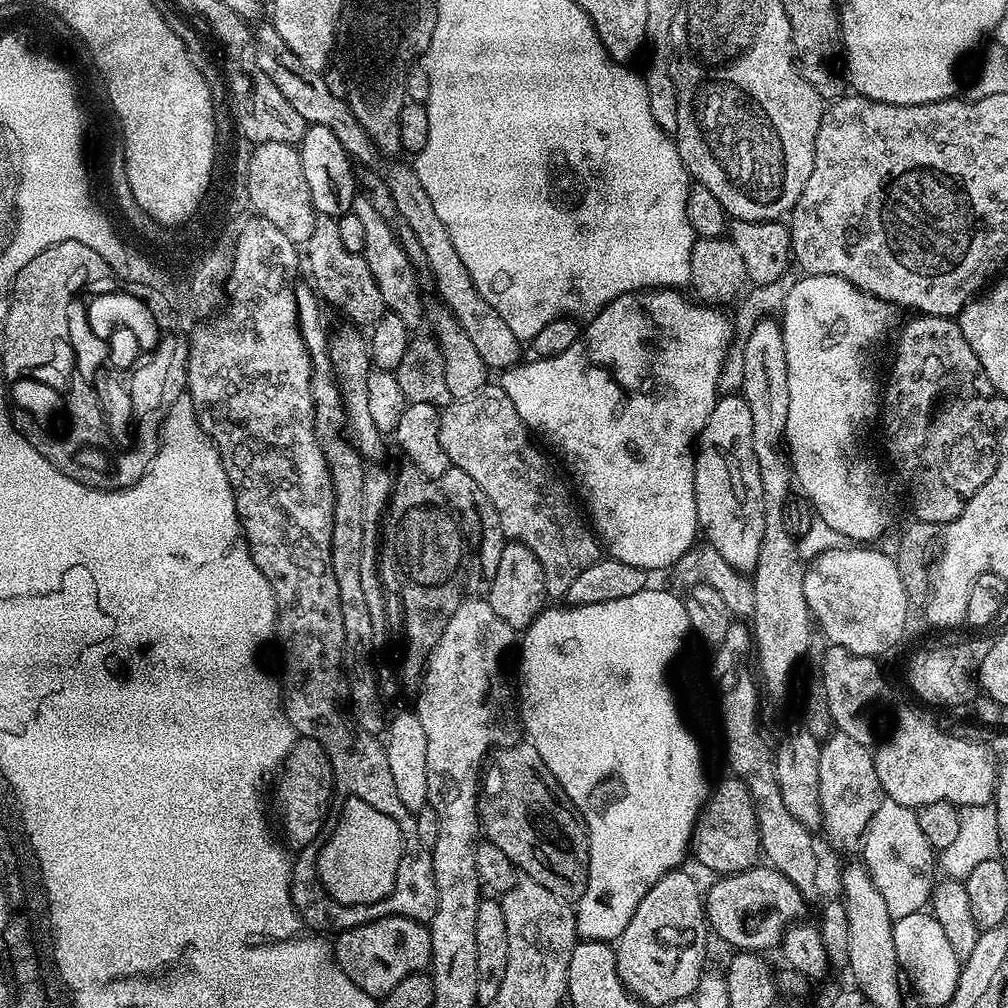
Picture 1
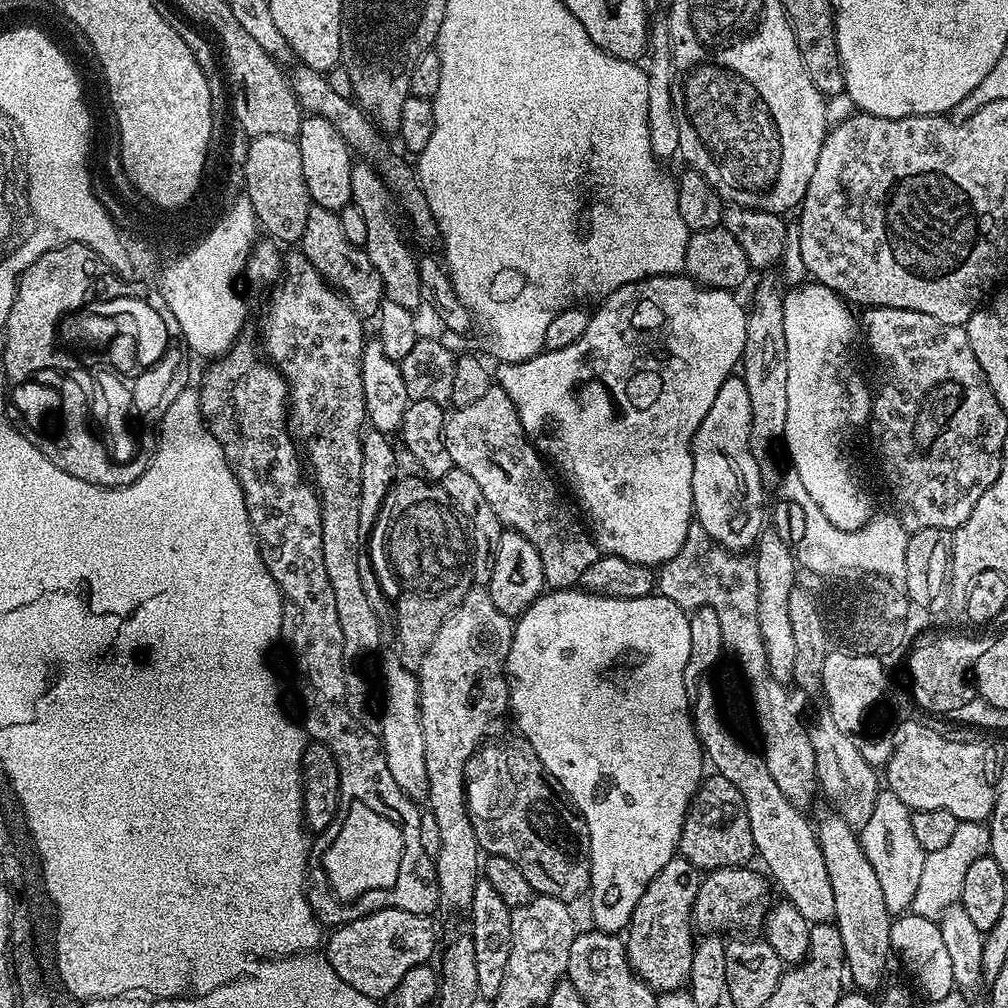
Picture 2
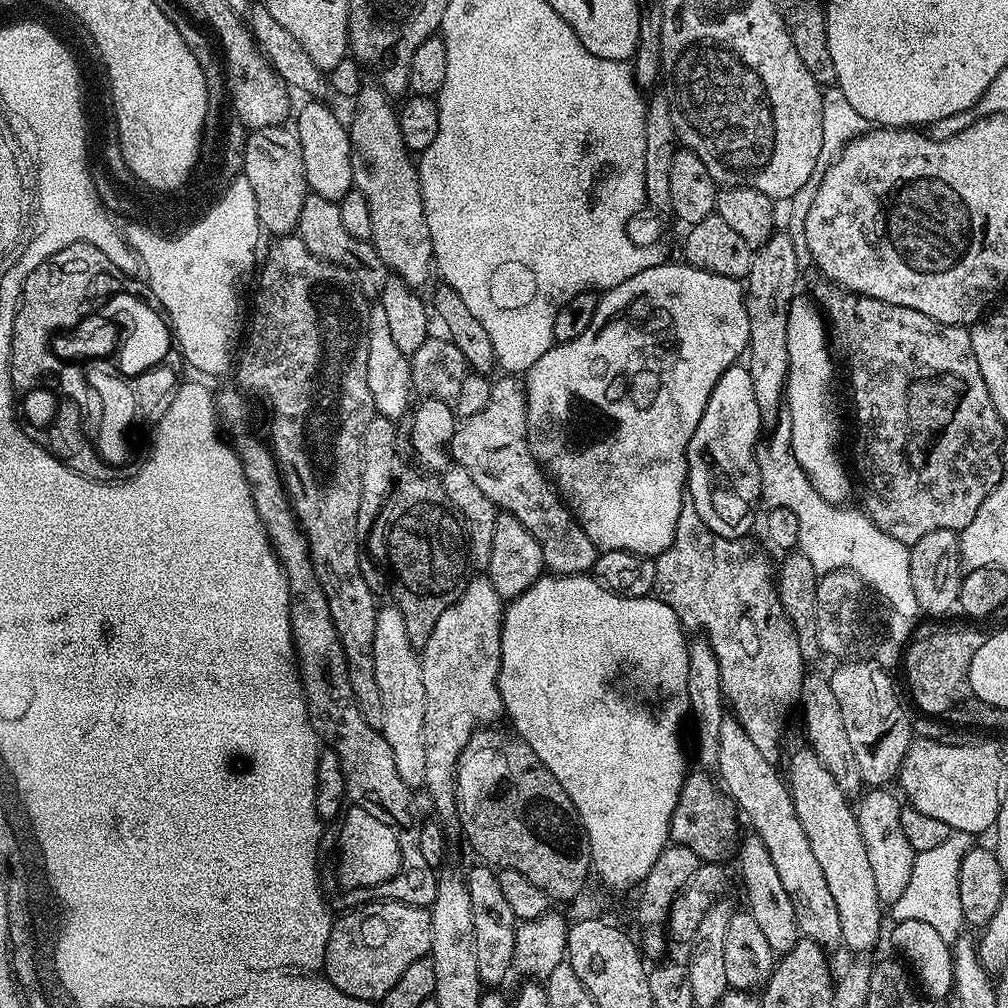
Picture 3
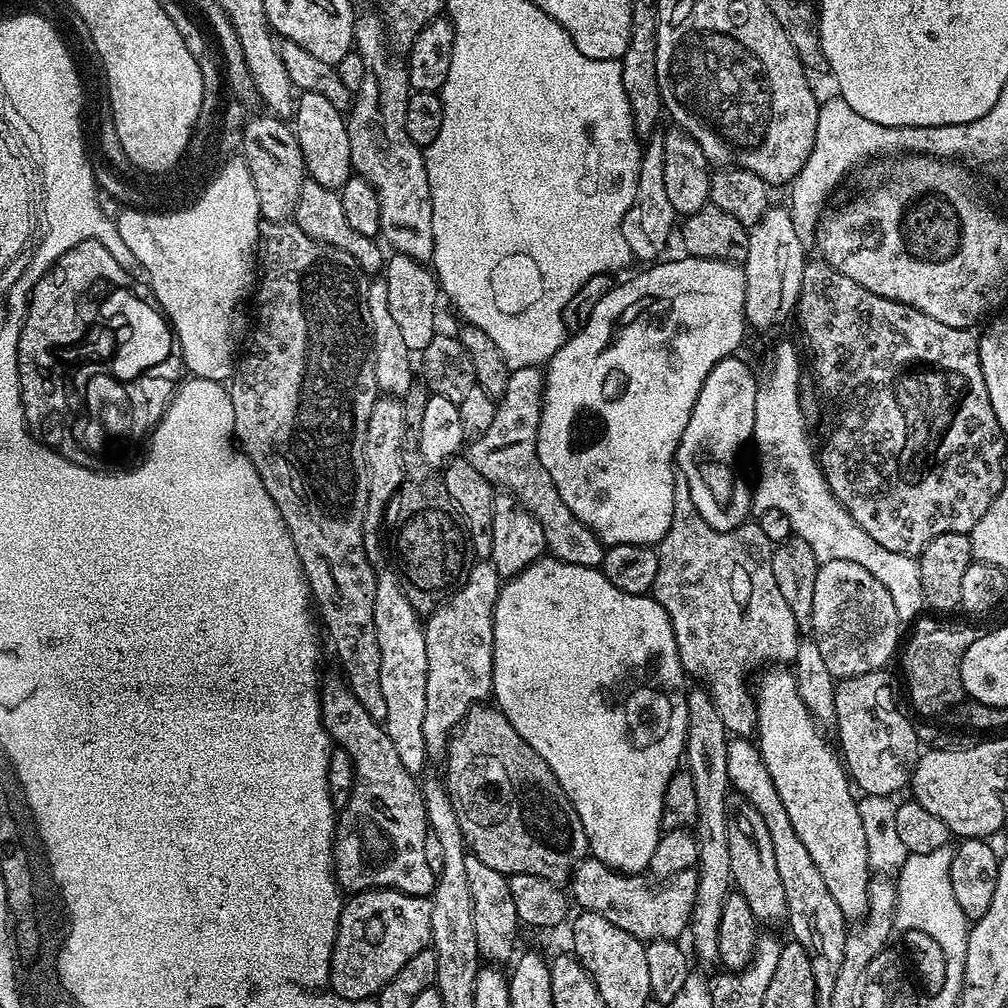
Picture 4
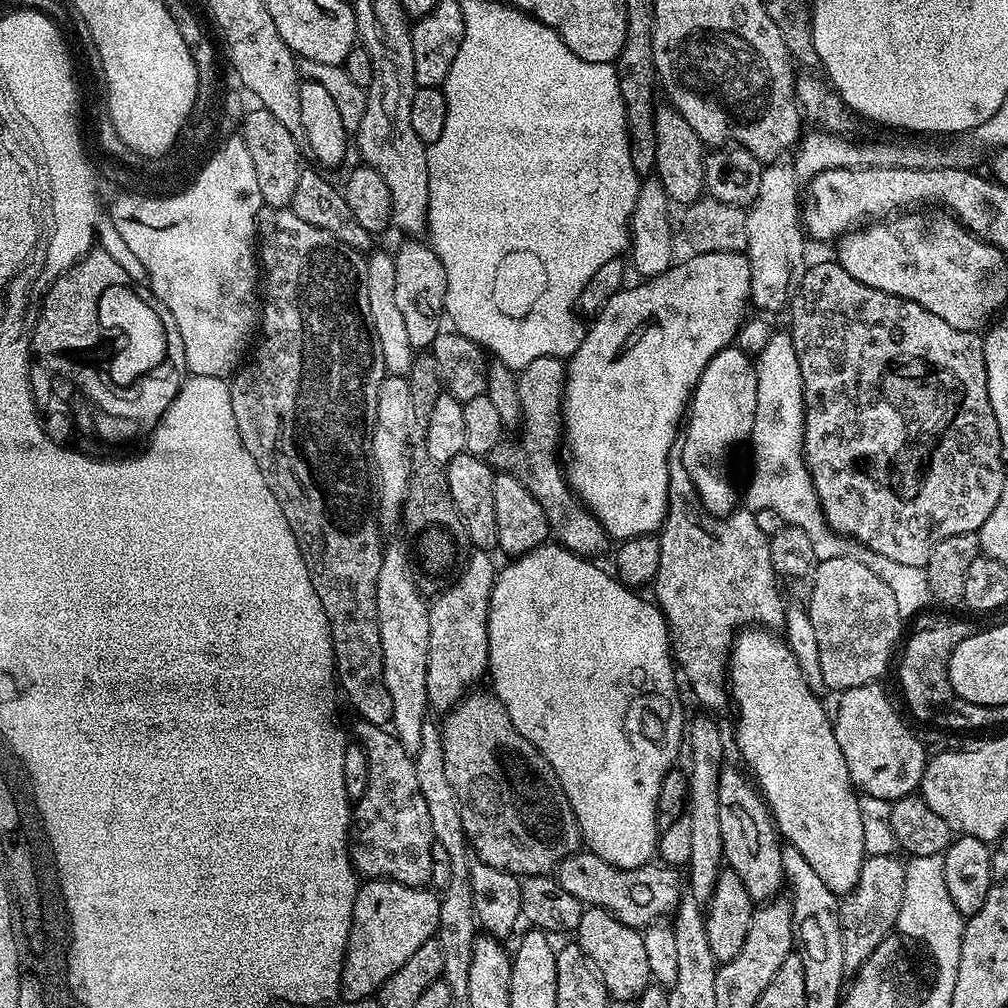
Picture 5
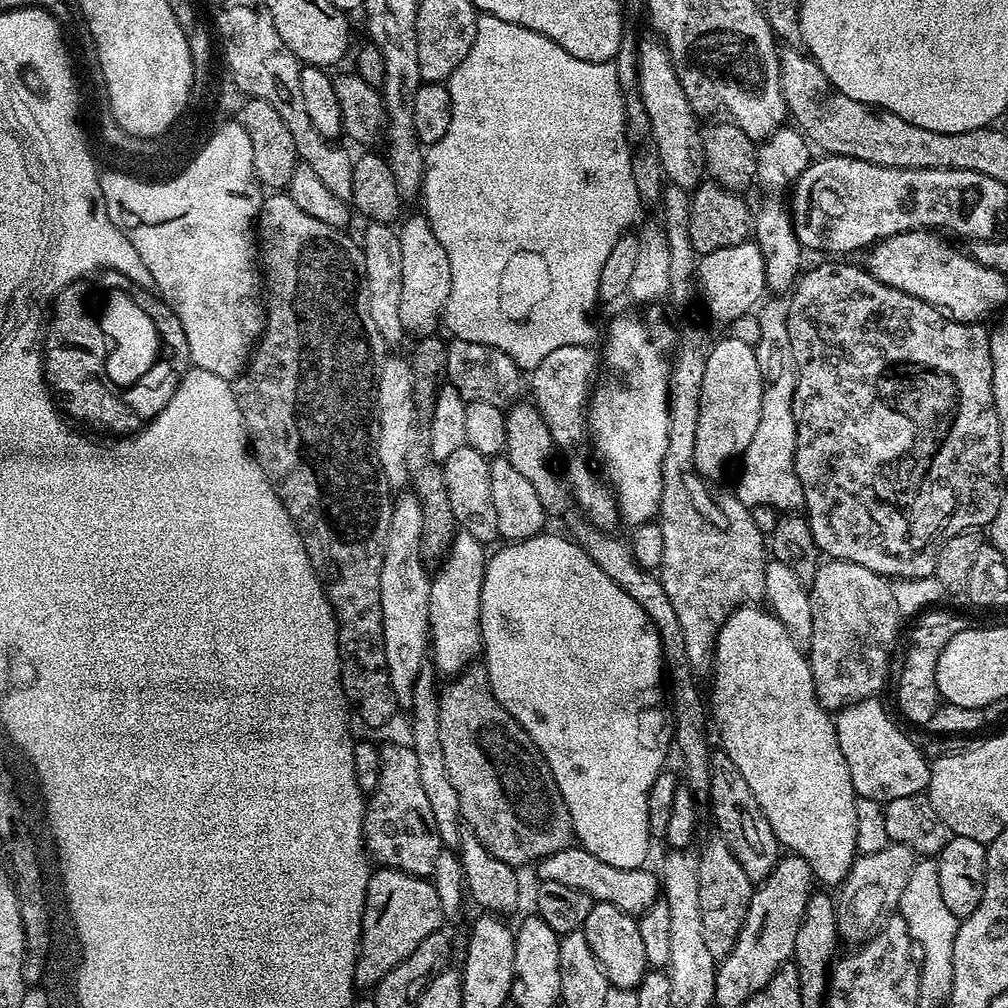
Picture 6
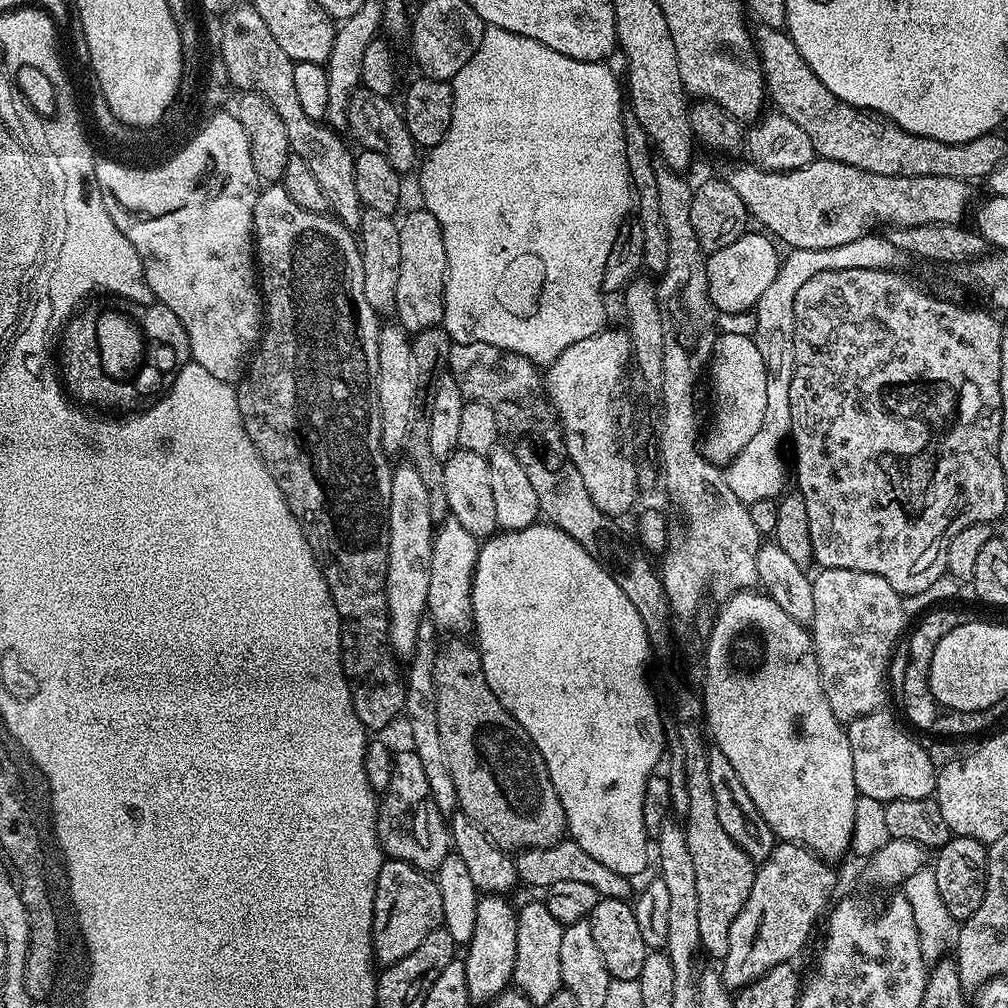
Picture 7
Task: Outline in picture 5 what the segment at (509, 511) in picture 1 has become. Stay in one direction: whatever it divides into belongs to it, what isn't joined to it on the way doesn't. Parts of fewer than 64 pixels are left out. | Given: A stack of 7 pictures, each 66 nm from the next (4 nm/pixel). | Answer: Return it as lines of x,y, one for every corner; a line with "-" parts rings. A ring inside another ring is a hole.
547,356
546,358
534,358
530,366
519,369
516,385
518,386
518,398
520,399
520,414
522,417
522,429
524,437
517,444
501,442
490,453
497,469
505,472
513,472
518,479
534,494
538,500
538,506
546,510
546,522
549,533
554,537
555,543
561,544
566,550
585,558
600,558
610,545
610,537
602,522
590,511
583,500
568,486
565,473
556,465
556,456
552,451
556,448
556,438
562,434
562,405
564,403
564,382
566,379
566,364
561,357

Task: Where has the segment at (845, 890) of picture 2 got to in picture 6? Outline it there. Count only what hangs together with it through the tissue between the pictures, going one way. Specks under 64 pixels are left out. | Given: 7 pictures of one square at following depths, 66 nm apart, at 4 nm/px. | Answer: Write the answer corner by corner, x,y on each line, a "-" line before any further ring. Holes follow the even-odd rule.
745,606
738,608
728,615
724,625
720,627
720,633
716,636
716,651
712,657
711,676
712,700
710,696
710,716
714,721
715,731
716,728
720,731
719,747
730,758
730,762
734,762
734,766
738,766
738,771
742,773
742,778
746,778
746,782
750,785
750,791
754,794
754,799
757,800
762,814
766,814
766,822
770,822
770,830
774,830
774,834
780,839
781,845
789,853
801,856
807,862
813,877
819,883
821,880
822,883
833,884
833,886
843,884
858,855
856,851
856,839
858,838
856,802
858,797
854,786
850,782
850,770
846,766
846,758
842,756
842,750
838,746
833,717
830,715
829,709
825,708
816,696
812,668
808,665
805,649
789,634
786,626
782,626
779,618
767,607

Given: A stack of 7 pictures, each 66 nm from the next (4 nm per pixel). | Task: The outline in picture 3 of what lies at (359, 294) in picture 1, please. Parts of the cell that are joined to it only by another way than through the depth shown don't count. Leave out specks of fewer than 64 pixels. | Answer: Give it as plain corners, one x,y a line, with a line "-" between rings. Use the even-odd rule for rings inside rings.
310,194
306,202
302,202
302,218
298,218
296,232
300,240
306,242
306,250
310,250
310,254
323,260
330,260
333,264
339,264
340,267
346,269
352,276
352,283
359,288
361,296
379,297
380,291
384,289
388,281
389,270
371,242
354,238
346,231
337,201

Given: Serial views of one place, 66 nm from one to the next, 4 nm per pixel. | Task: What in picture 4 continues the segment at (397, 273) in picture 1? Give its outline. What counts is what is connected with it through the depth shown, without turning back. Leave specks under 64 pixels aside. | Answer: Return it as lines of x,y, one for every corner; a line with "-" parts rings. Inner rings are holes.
361,11
356,17
354,44
362,54
366,78
362,78
362,86
354,94
346,116
352,171
366,178
378,194
383,243
401,256
428,262
434,250
434,218
424,154
421,145
406,134
406,106
410,95
408,69
405,61
397,58
389,47
383,19
372,12

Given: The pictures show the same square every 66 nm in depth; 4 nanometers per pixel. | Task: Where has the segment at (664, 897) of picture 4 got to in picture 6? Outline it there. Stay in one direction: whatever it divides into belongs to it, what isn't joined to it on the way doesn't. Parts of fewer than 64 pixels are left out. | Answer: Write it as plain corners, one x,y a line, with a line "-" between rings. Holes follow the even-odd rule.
569,846
558,850
558,854
547,856
535,865
534,871
543,882
558,882
575,892
590,894
594,902
610,902
631,916
640,917
658,898
658,876
655,871
647,872
647,867
619,868
602,862
579,846

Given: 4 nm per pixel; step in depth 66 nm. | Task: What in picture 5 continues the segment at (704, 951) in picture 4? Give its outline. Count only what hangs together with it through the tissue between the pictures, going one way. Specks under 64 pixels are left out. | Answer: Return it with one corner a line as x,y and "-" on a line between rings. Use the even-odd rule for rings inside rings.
707,715
696,716
687,721
686,724
686,756
692,765
686,768
688,778
688,799
686,801
686,814
690,818
690,831
692,840
690,842
690,858
686,865
686,882
692,886
691,891
697,900
704,902
711,897
716,890
716,883
722,871
724,859
724,847
722,846
722,829
718,826
718,778
720,769
725,763
724,740
720,737
720,728

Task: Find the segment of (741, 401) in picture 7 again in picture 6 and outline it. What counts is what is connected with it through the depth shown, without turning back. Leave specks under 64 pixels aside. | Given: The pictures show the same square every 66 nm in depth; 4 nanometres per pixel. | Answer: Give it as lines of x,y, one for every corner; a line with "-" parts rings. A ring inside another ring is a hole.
729,334
723,338
708,348
706,374
702,374
698,434
694,434
694,466
712,482
719,481
716,479
743,457
761,417
763,380
754,347

